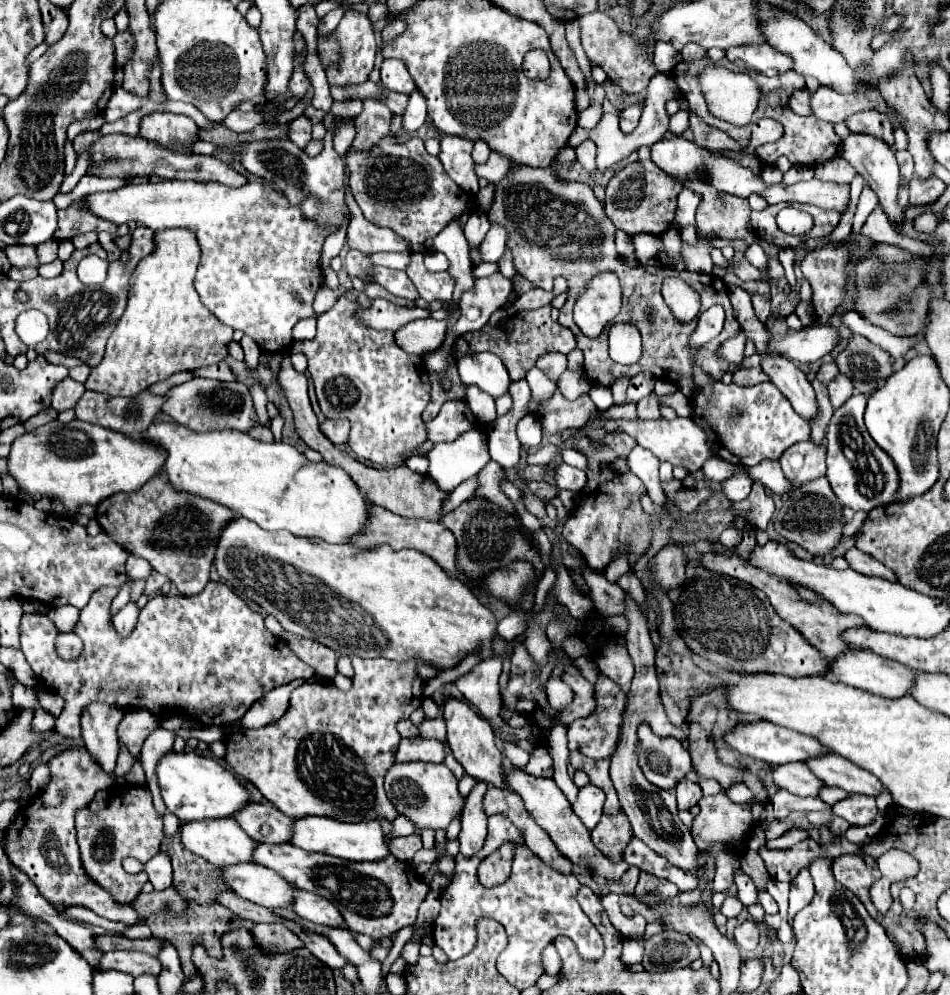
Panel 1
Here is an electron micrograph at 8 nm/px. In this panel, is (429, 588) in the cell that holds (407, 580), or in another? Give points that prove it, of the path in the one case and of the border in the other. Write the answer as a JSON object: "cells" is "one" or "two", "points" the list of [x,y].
{"cells":"one","points":[[419,577]]}

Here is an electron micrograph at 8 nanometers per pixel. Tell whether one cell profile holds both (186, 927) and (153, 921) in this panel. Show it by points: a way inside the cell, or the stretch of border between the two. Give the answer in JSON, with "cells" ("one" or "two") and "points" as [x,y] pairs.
{"cells":"one","points":[[169,929]]}

